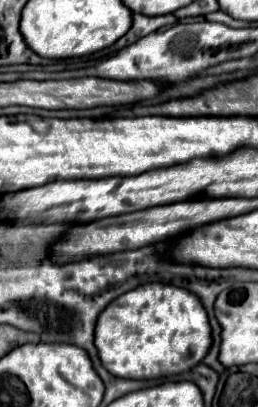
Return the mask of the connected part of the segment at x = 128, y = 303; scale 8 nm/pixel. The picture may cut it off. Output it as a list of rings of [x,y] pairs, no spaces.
[[[142,284],[112,300],[98,316],[94,344],[102,366],[130,380],[156,380],[194,368],[208,352],[210,324],[200,300],[170,284]]]

